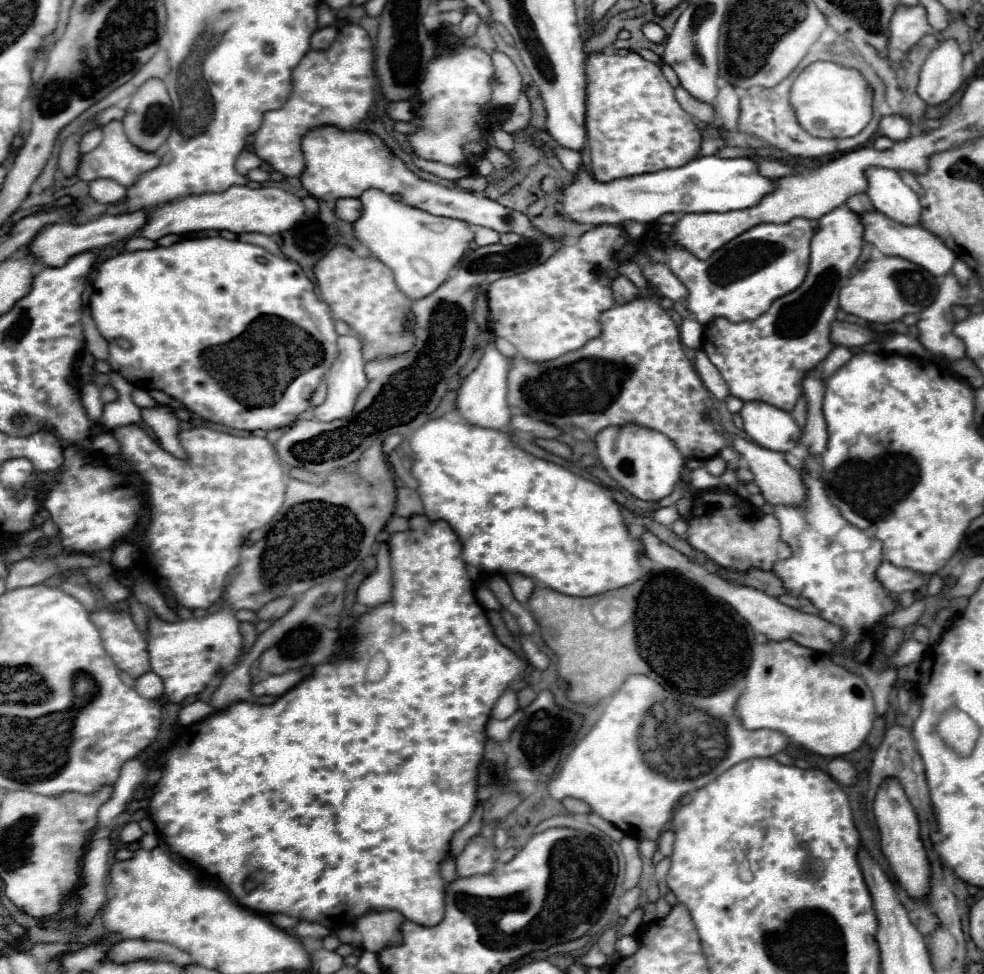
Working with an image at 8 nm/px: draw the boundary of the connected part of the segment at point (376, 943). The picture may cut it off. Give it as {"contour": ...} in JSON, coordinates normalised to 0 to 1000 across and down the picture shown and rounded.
{"contour":[[[374,935],[362,944],[362,954],[368,960],[372,976],[384,978],[388,972],[407,966],[407,950],[411,941],[404,935]]]}

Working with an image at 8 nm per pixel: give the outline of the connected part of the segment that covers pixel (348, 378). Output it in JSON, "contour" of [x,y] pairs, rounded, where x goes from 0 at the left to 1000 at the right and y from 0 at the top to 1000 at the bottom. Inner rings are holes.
{"contour":[[[352,344],[343,348],[343,367],[333,381],[331,412],[319,418],[319,426],[325,432],[337,432],[354,428],[358,424],[364,403],[374,395],[370,385],[368,352],[362,344]]]}

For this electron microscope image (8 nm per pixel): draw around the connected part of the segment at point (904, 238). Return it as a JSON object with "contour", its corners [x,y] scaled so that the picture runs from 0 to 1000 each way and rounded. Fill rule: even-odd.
{"contour":[[[894,217],[872,219],[872,223],[874,223],[874,229],[878,229],[878,247],[888,252],[898,262],[911,262],[911,264],[923,266],[923,268],[939,274],[941,278],[947,278],[947,282],[961,282],[961,280],[965,280],[967,270],[972,268],[972,260],[967,256],[963,256],[957,249],[957,245],[953,245],[945,237],[939,237],[939,233],[935,233],[935,231],[927,231],[927,233],[913,231],[911,227],[902,225]]]}

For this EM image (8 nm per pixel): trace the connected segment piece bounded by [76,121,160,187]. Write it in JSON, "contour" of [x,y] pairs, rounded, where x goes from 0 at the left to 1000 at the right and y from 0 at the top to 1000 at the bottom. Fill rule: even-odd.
{"contour":[[[112,124],[104,132],[98,130],[98,132],[89,134],[89,137],[85,137],[83,143],[81,143],[81,157],[83,157],[83,163],[81,163],[79,178],[77,178],[79,184],[83,184],[83,186],[96,186],[96,184],[102,184],[102,182],[110,182],[110,184],[120,186],[126,192],[136,190],[138,184],[144,178],[157,174],[163,167],[161,157],[146,157],[146,155],[142,155],[140,151],[136,151],[130,145],[130,141],[126,139],[126,132],[124,132],[124,124]],[[104,139],[106,139],[106,143],[104,143]],[[102,143],[104,143],[104,147],[102,147]]]}

